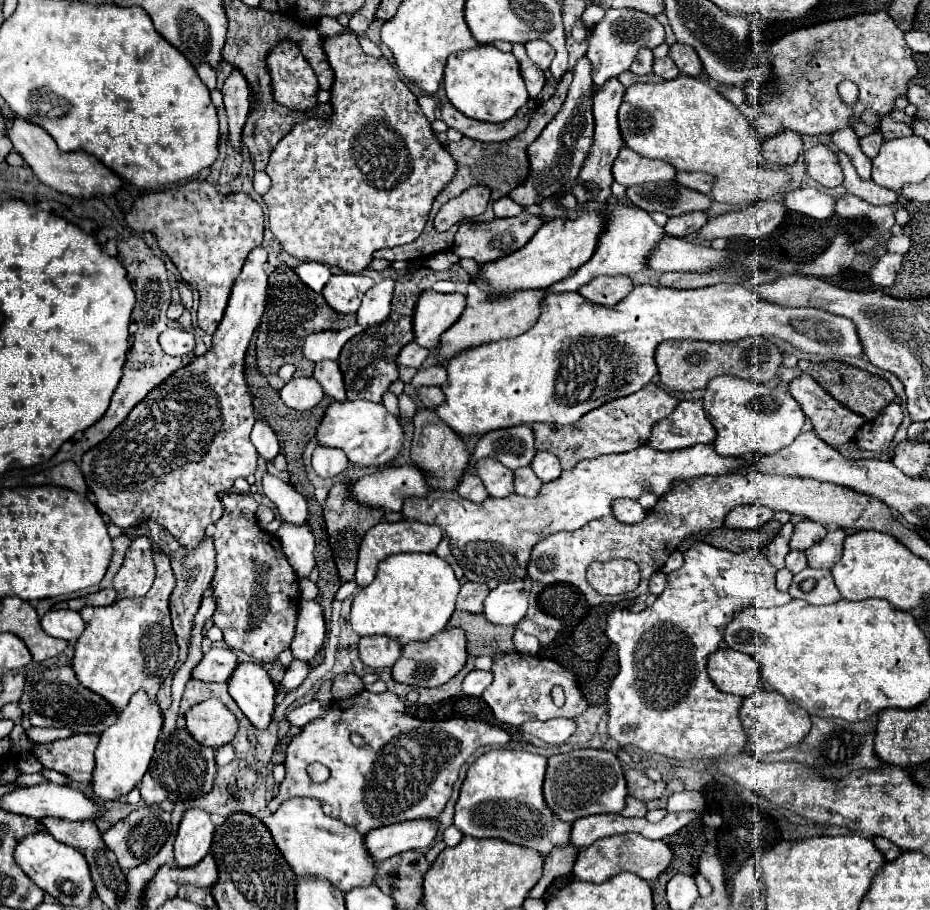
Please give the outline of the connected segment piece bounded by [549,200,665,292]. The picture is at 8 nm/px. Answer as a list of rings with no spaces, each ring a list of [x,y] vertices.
[[[613,200],[607,204],[607,226],[599,238],[599,246],[597,246],[595,254],[591,256],[591,260],[587,264],[583,264],[573,276],[553,284],[549,288],[549,292],[575,292],[583,284],[591,282],[595,276],[601,276],[601,274],[605,274],[605,276],[619,276],[619,274],[629,276],[629,274],[641,272],[647,268],[649,256],[655,252],[657,242],[663,236],[665,236],[665,230],[661,226],[657,226],[645,210],[633,206],[631,202]]]

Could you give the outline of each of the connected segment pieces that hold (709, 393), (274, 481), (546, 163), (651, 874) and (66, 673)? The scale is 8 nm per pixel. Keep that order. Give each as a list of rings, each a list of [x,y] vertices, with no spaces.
[[[737,376],[713,378],[705,388],[703,408],[709,416],[709,422],[717,430],[713,446],[721,456],[747,456],[759,450],[773,454],[789,446],[799,436],[805,424],[805,414],[789,392],[767,388],[763,384],[755,384]]]
[[[265,474],[263,478],[263,492],[265,496],[277,506],[277,512],[283,520],[291,524],[303,524],[307,518],[307,500],[287,482]]]
[[[581,56],[575,62],[573,82],[561,112],[545,126],[541,136],[527,150],[531,162],[529,176],[523,186],[511,192],[511,198],[517,204],[521,206],[541,204],[547,196],[555,194],[567,182],[567,176],[569,180],[573,180],[579,174],[579,168],[583,166],[583,160],[587,158],[589,146],[593,142],[593,112],[591,112],[593,96],[595,96],[595,88],[591,88],[591,62],[587,60],[587,56]]]
[[[619,834],[619,836],[599,838],[595,844],[583,848],[573,866],[573,874],[579,880],[605,882],[609,876],[615,876],[619,872],[633,872],[639,878],[651,882],[659,876],[659,872],[663,872],[671,864],[671,860],[673,852],[663,840],[649,840],[639,834]]]
[[[71,666],[53,668],[31,676],[25,684],[21,708],[25,714],[29,714],[33,726],[71,728],[73,732],[81,734],[101,734],[119,716],[119,712],[115,712],[115,708],[111,708],[111,704],[107,704],[103,696],[95,696],[95,692],[79,684]]]

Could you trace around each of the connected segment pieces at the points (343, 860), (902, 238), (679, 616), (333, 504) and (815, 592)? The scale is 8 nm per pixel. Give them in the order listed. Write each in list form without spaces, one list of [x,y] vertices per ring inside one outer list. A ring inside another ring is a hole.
[[[315,798],[285,800],[275,814],[263,818],[261,822],[271,830],[277,848],[281,850],[283,858],[297,876],[305,874],[321,876],[343,892],[349,892],[355,886],[373,884],[377,862],[367,854],[363,836],[355,828],[343,824],[341,820],[325,816],[319,800]]]
[[[905,234],[899,236],[891,236],[887,240],[887,252],[895,252],[895,254],[905,254],[909,250],[909,238]]]
[[[697,542],[693,548],[689,548],[685,552],[683,566],[667,576],[667,588],[663,590],[661,596],[657,596],[657,600],[653,602],[653,606],[645,608],[643,612],[611,610],[609,616],[607,616],[607,630],[605,630],[605,634],[619,648],[619,674],[611,682],[611,688],[609,688],[609,694],[607,694],[609,696],[607,698],[607,706],[609,706],[609,734],[621,746],[633,746],[633,748],[637,748],[637,750],[641,750],[641,752],[645,752],[649,756],[661,756],[661,758],[667,758],[667,760],[673,760],[673,762],[715,760],[719,756],[735,756],[735,754],[743,752],[745,746],[747,746],[747,734],[745,734],[745,730],[741,726],[741,720],[739,720],[739,706],[741,706],[743,698],[739,698],[735,694],[725,694],[725,692],[721,692],[721,690],[715,688],[715,684],[711,682],[711,678],[707,674],[707,668],[705,668],[707,666],[707,656],[719,648],[719,644],[723,640],[723,628],[733,620],[733,616],[735,616],[737,610],[743,610],[743,608],[749,608],[749,606],[755,606],[755,608],[771,608],[771,606],[787,604],[789,600],[791,600],[791,596],[787,592],[777,590],[777,586],[775,586],[775,568],[769,564],[769,560],[765,558],[765,554],[761,550],[749,550],[749,552],[733,554],[733,552],[717,550],[717,548],[709,546],[709,544]],[[623,726],[629,726],[629,730],[623,732]]]
[[[337,482],[331,490],[329,490],[329,496],[325,500],[325,506],[323,506],[323,516],[325,516],[325,524],[327,524],[327,534],[329,534],[329,544],[331,544],[331,550],[333,550],[333,558],[335,558],[335,564],[337,564],[337,570],[339,570],[339,576],[343,582],[351,580],[353,574],[355,574],[355,562],[357,562],[357,552],[359,552],[359,544],[361,544],[361,538],[365,536],[365,532],[379,524],[385,516],[383,508],[363,508],[363,504],[355,504],[351,500],[351,496],[347,496],[347,490],[349,490],[349,482]]]
[[[807,568],[807,574],[795,574],[793,584],[789,588],[793,598],[801,598],[809,604],[831,604],[841,598],[837,590],[831,570],[813,570]]]

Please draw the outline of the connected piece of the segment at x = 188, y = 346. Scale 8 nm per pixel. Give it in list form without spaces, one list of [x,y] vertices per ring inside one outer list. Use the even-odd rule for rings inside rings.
[[[165,330],[161,334],[159,342],[161,342],[161,348],[165,350],[165,354],[169,354],[169,356],[187,356],[195,348],[193,334],[185,332],[185,330]]]

